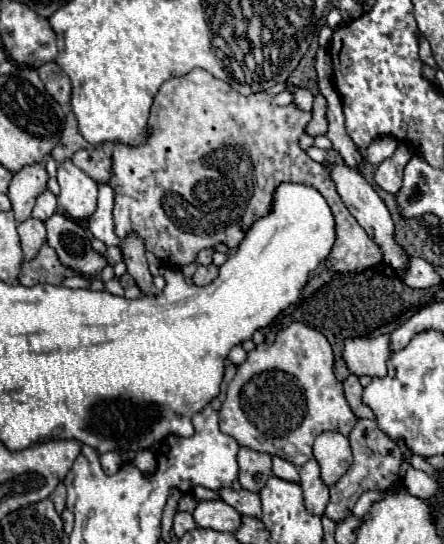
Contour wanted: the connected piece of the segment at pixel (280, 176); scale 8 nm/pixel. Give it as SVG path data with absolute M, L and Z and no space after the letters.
M194 68L180 78L166 80L152 104L152 134L148 142L142 146L114 144L110 186L114 190L114 224L118 238L124 238L130 230L134 230L144 240L146 250L154 252L166 266L182 268L194 262L198 252L204 248L214 248L216 244L224 242L230 250L236 250L240 246L240 240L244 238L244 226L248 230L256 222L256 218L266 216L272 210L272 192L276 190L276 186L282 182L298 182L316 188L326 198L334 214L336 242L326 260L330 268L334 272L362 272L380 264L382 252L378 244L364 232L364 228L340 200L328 166L314 162L300 148L300 136L306 134L310 118L312 112L300 110L296 104L272 104L272 96L266 92L242 96L226 82L214 78L202 68Z

